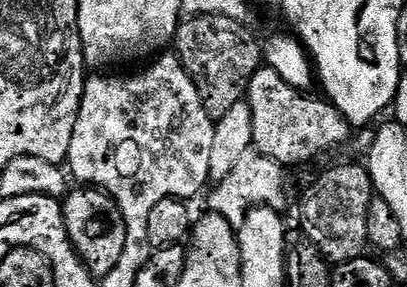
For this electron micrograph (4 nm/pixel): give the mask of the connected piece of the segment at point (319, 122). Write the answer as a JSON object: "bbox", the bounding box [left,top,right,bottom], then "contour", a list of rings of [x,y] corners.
{"bbox":[244,67,352,167],"contour":[[[269,67],[258,69],[246,89],[244,100],[252,111],[253,148],[283,167],[314,161],[340,148],[352,132],[350,122],[344,120],[329,101],[306,96],[310,95],[284,83]]]}

